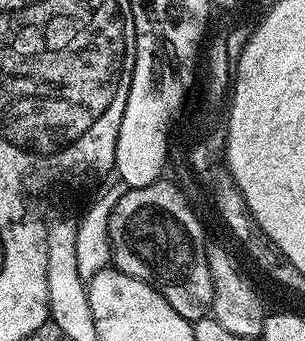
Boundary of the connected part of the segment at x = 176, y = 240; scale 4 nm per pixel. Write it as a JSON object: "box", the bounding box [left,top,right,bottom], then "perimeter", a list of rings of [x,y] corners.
{"box":[109,179,213,322],"perimeter":[[[168,179],[154,181],[151,185],[127,189],[113,207],[109,219],[109,239],[111,240],[111,260],[114,268],[125,275],[133,275],[148,281],[159,290],[159,294],[186,321],[196,322],[211,313],[213,303],[213,279],[207,262],[208,242],[203,241],[203,225],[195,218],[193,210],[187,206],[183,193]]]}

